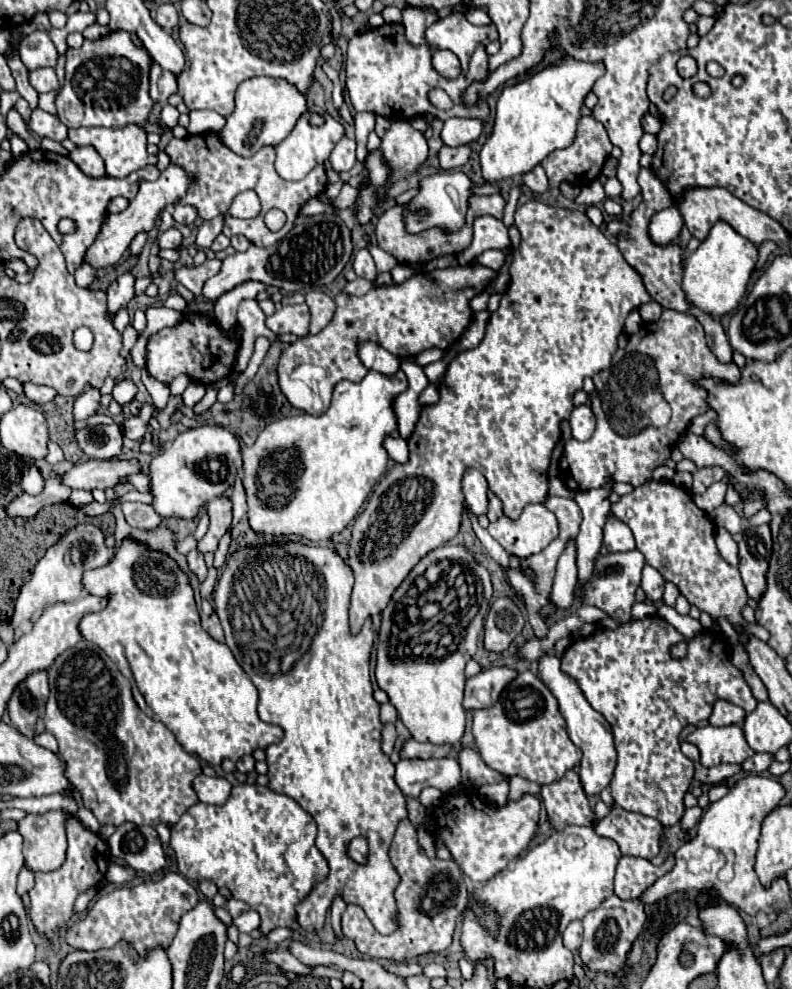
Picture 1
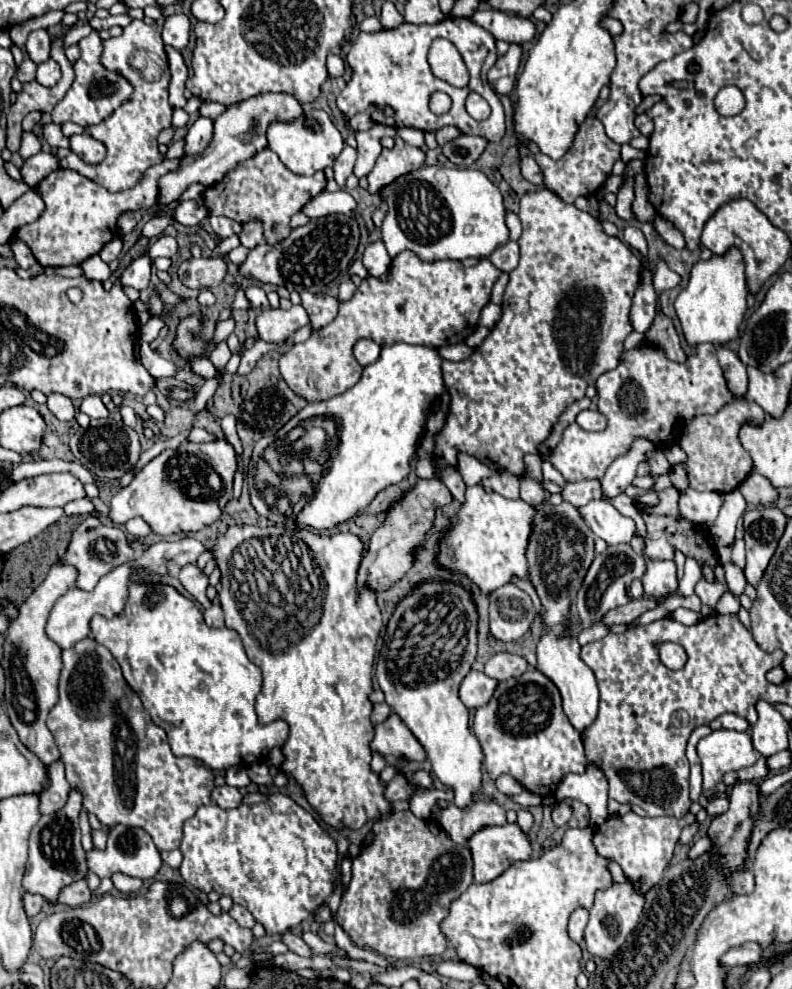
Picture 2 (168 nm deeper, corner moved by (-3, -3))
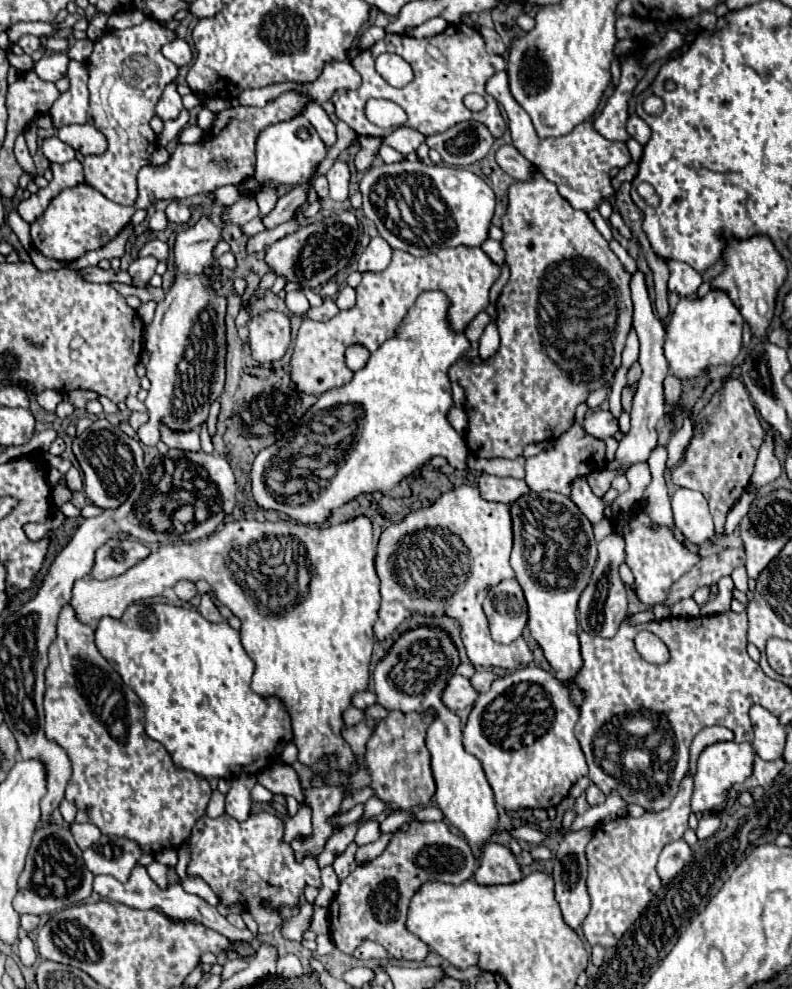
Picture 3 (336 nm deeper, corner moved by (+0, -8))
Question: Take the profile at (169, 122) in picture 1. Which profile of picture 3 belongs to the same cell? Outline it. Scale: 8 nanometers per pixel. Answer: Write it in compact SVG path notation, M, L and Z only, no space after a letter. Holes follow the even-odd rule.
M169 84L163 92L163 96L157 102L157 116L161 120L175 120L179 116L179 112L183 110L181 104L181 96L175 90L175 84Z

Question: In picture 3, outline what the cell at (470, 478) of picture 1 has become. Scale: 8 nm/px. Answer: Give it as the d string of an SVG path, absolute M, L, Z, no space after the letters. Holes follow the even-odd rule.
M439 290L423 292L413 308L405 314L393 338L381 344L369 358L367 366L353 374L353 380L319 396L309 412L321 412L341 404L361 404L363 418L353 450L345 456L337 474L327 482L315 500L296 506L277 502L265 484L265 472L280 450L279 443L264 448L256 456L251 470L253 496L261 508L273 508L303 524L321 524L333 508L347 504L365 492L389 492L403 478L427 464L433 456L445 456L451 466L463 470L467 448L463 438L447 420L453 408L449 368L467 354L471 342L463 332L449 328L449 300Z

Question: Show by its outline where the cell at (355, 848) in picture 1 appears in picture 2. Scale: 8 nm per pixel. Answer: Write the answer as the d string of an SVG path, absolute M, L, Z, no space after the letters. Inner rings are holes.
M398 811L384 821L376 821L370 829L372 841L360 843L360 853L352 861L352 881L342 895L336 913L338 925L360 947L368 947L386 959L416 959L442 955L446 951L446 935L442 935L442 919L450 911L450 903L474 883L472 857L466 845L456 845L444 829L434 821L422 821L412 811Z

